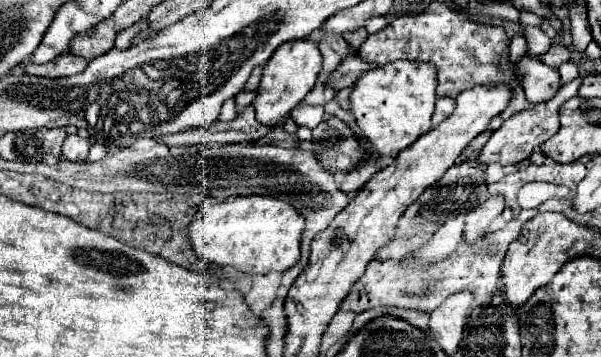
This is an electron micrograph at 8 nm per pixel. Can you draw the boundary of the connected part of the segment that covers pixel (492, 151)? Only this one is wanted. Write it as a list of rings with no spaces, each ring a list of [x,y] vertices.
[[[575,79],[575,81],[567,83],[567,85],[557,93],[555,99],[551,99],[551,101],[547,101],[547,103],[531,105],[529,109],[519,111],[519,113],[515,113],[513,117],[509,117],[509,119],[503,123],[503,127],[497,129],[497,131],[491,135],[491,139],[487,141],[487,145],[483,147],[483,151],[479,153],[477,161],[479,161],[481,165],[489,165],[489,163],[515,165],[515,163],[527,159],[527,157],[533,153],[535,147],[543,145],[543,141],[551,139],[551,137],[559,131],[559,109],[561,109],[561,105],[563,105],[565,101],[569,101],[571,97],[577,95],[579,87],[581,87],[581,79]]]

